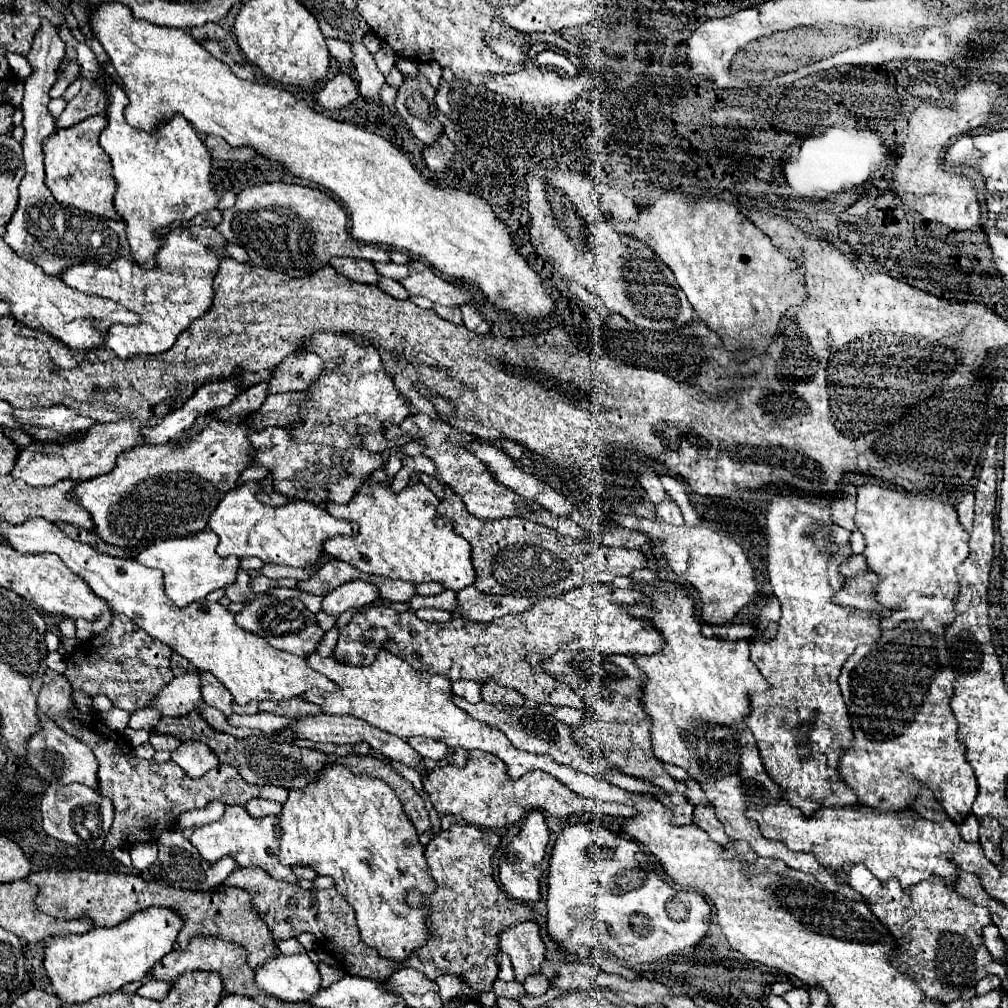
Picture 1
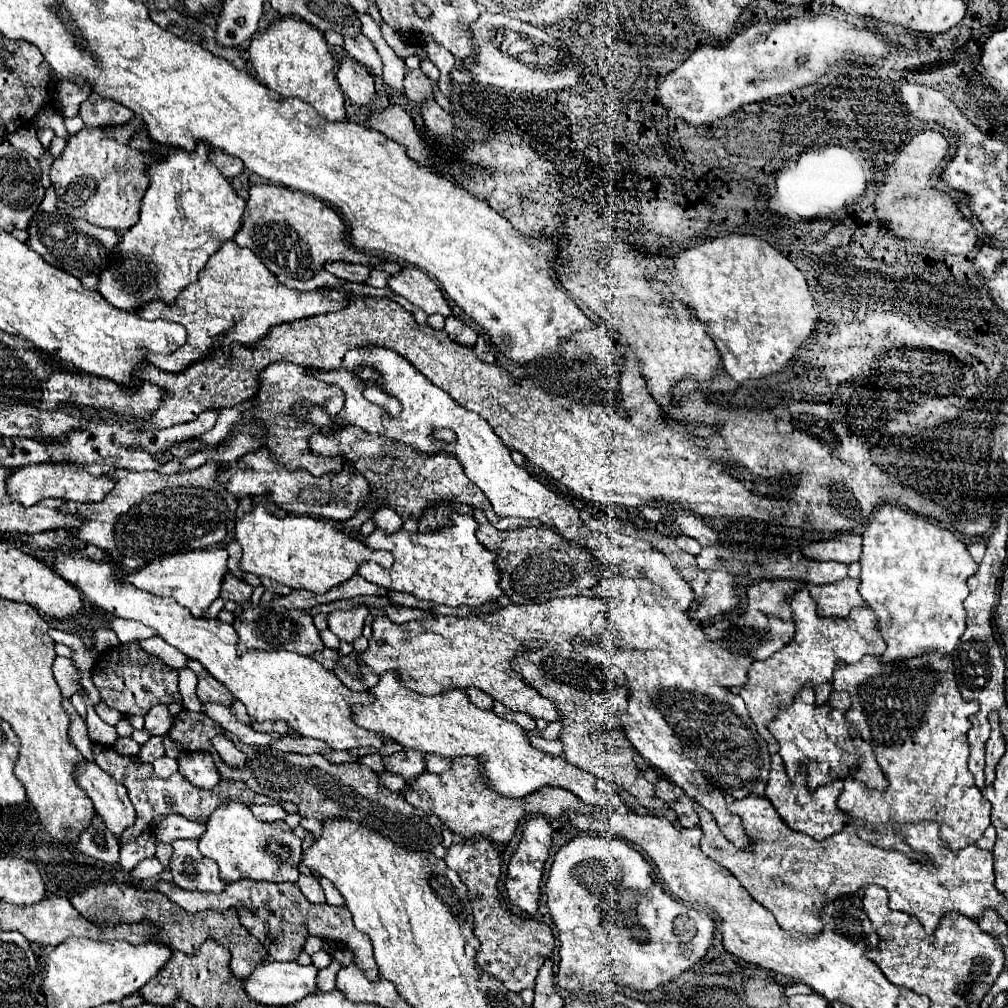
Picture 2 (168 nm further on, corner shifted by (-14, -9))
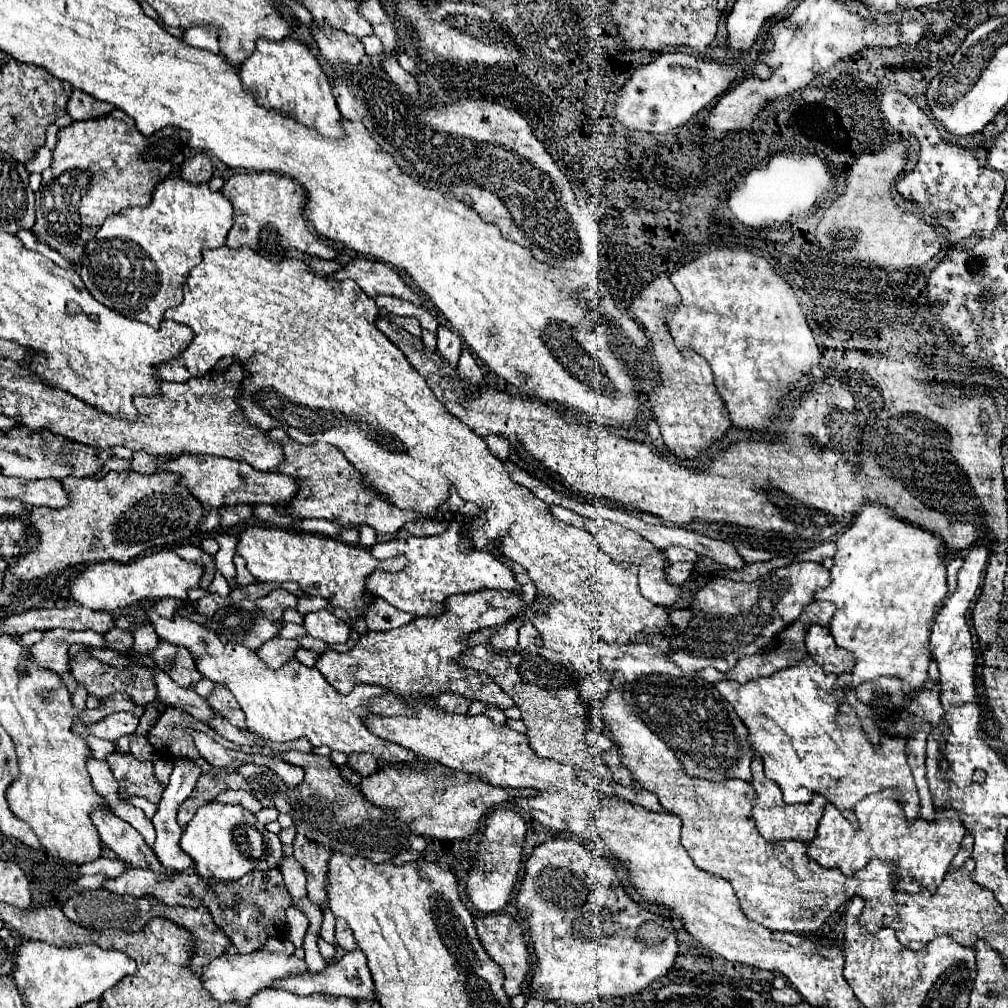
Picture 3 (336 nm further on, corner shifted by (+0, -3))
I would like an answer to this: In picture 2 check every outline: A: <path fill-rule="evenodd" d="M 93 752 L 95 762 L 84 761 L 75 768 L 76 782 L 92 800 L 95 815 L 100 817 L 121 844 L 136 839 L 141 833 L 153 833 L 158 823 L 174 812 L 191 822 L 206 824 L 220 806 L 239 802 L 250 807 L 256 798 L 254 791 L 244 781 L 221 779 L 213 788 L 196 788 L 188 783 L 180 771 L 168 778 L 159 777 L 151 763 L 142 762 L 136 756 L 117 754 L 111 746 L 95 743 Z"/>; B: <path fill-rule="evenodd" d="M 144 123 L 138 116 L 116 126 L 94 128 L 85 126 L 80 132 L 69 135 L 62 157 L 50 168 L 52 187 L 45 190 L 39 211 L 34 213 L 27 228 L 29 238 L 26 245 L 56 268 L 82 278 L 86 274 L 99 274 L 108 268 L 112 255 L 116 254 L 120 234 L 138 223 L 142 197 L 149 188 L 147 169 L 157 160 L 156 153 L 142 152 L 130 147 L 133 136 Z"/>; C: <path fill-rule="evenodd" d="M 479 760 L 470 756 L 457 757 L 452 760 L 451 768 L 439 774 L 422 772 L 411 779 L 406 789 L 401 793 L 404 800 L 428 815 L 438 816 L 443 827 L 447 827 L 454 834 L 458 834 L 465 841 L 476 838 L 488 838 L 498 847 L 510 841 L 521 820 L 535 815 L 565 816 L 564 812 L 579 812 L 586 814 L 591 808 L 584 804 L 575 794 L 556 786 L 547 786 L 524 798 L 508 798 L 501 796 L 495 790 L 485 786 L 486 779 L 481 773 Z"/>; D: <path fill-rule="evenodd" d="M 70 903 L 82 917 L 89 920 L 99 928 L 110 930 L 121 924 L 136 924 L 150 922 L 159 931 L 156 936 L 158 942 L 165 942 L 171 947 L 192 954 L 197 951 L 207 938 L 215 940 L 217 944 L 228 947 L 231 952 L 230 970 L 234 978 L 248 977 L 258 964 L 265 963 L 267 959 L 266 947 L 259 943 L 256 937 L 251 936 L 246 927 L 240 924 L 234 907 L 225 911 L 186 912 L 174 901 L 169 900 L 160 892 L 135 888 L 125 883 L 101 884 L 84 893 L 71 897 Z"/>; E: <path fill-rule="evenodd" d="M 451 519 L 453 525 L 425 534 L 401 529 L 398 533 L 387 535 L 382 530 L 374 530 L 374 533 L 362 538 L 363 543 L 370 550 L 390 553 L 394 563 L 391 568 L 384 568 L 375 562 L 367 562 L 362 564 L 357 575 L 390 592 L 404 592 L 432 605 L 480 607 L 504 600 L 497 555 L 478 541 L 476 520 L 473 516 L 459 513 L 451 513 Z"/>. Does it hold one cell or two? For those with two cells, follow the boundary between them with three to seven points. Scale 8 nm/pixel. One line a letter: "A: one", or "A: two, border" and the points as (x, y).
A: two, border (94, 763), (121, 784), (126, 790), (135, 812), (133, 823), (118, 838)
B: two, border (52, 186), (57, 210), (64, 216), (85, 219), (119, 234)
C: one
D: one
E: one

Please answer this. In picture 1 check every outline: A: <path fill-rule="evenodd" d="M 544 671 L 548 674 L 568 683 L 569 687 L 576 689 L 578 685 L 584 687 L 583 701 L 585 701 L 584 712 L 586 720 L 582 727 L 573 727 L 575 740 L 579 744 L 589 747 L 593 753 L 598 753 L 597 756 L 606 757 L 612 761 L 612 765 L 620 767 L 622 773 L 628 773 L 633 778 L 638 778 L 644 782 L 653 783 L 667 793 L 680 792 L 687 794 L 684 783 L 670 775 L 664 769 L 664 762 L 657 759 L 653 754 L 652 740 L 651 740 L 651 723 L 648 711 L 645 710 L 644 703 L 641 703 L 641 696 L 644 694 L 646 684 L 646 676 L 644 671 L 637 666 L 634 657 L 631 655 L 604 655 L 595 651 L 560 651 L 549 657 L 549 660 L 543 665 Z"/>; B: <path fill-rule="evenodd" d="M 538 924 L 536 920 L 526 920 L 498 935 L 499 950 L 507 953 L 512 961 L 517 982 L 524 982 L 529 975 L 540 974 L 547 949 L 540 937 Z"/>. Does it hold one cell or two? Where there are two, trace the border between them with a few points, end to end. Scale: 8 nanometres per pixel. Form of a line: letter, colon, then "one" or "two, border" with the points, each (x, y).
A: one
B: one

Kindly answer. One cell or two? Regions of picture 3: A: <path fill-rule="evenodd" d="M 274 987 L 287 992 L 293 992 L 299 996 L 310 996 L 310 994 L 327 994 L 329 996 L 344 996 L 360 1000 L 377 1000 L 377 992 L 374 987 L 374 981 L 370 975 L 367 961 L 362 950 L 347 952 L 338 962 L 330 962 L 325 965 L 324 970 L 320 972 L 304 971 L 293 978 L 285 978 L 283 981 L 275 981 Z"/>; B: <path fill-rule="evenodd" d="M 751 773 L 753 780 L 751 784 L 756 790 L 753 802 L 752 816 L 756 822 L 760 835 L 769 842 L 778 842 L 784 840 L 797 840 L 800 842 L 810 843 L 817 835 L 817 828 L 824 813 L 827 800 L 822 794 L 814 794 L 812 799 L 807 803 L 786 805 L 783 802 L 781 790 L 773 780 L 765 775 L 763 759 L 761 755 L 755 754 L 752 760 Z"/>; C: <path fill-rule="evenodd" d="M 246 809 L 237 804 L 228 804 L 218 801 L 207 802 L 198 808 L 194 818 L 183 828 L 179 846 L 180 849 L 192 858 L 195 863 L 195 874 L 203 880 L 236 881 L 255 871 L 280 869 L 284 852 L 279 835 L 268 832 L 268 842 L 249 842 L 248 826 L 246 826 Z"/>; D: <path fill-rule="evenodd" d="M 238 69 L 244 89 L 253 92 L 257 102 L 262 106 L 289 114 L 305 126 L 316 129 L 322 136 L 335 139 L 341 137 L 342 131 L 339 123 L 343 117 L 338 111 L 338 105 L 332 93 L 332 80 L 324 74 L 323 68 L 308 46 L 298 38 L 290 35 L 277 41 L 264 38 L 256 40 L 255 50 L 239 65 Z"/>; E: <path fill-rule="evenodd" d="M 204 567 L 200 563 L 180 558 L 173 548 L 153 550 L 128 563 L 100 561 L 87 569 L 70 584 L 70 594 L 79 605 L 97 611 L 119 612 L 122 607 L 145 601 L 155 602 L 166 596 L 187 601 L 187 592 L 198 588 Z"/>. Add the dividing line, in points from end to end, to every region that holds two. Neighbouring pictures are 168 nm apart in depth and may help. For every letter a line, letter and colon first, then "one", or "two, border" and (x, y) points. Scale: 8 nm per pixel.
A: one
B: one
C: one
D: one
E: one

